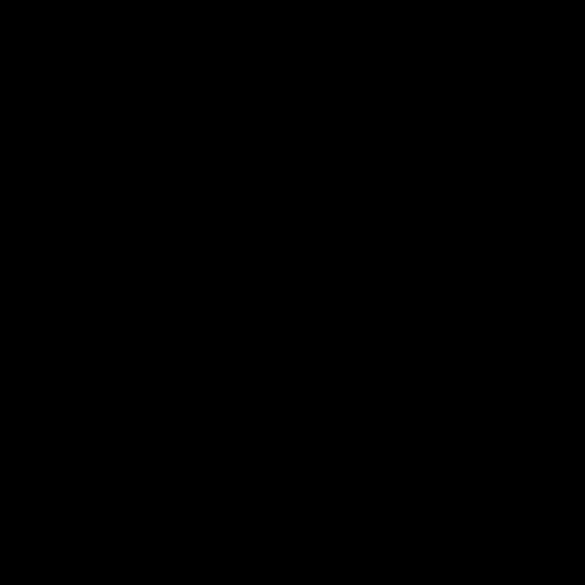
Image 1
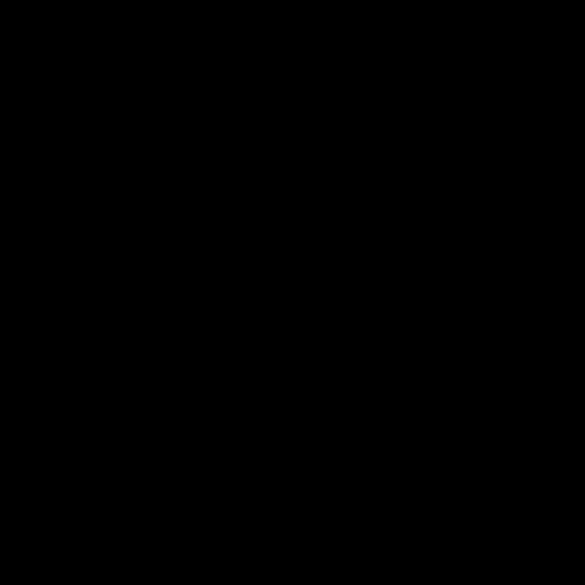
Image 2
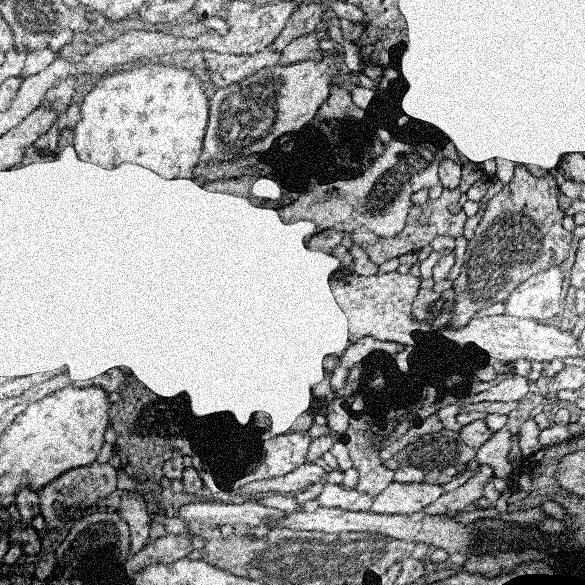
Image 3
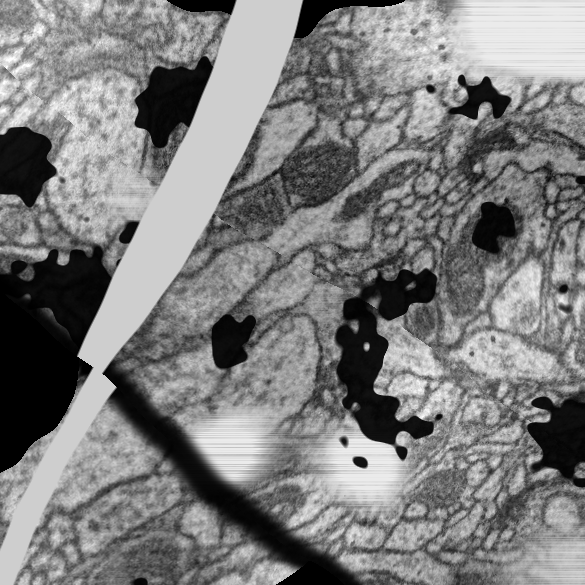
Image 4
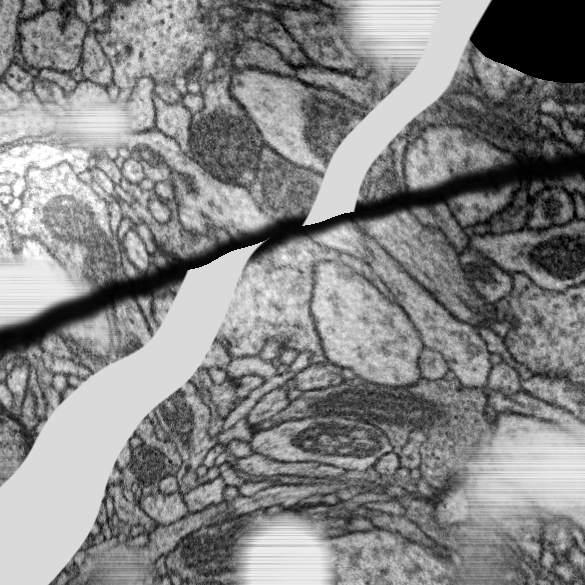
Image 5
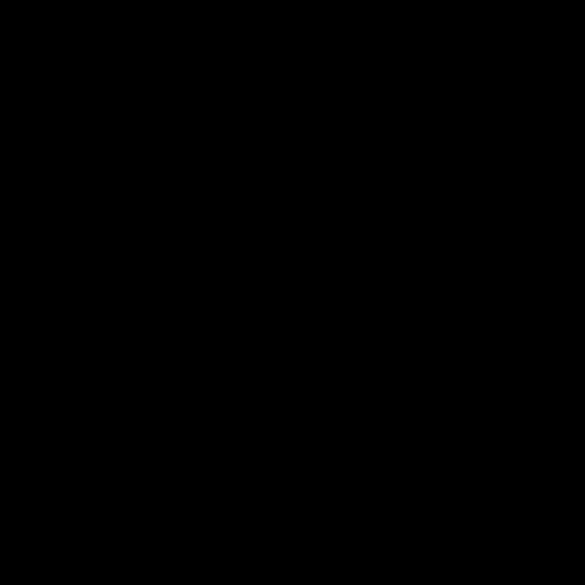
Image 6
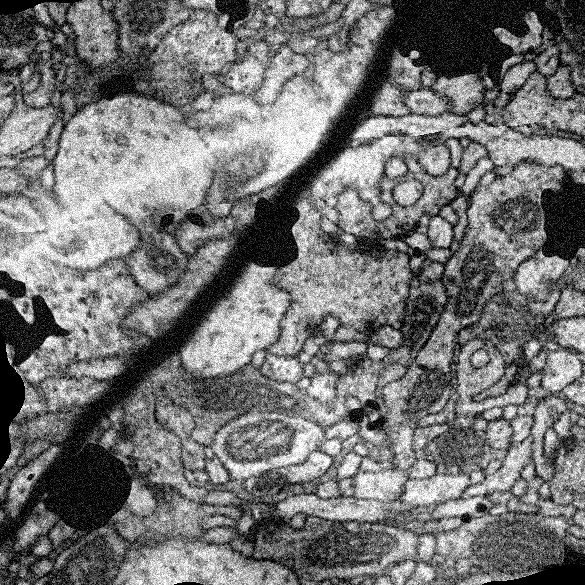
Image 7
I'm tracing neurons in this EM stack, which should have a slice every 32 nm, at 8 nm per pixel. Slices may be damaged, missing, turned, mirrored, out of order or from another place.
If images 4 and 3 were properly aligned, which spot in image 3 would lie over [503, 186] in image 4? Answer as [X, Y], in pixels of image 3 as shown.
[516, 193]

